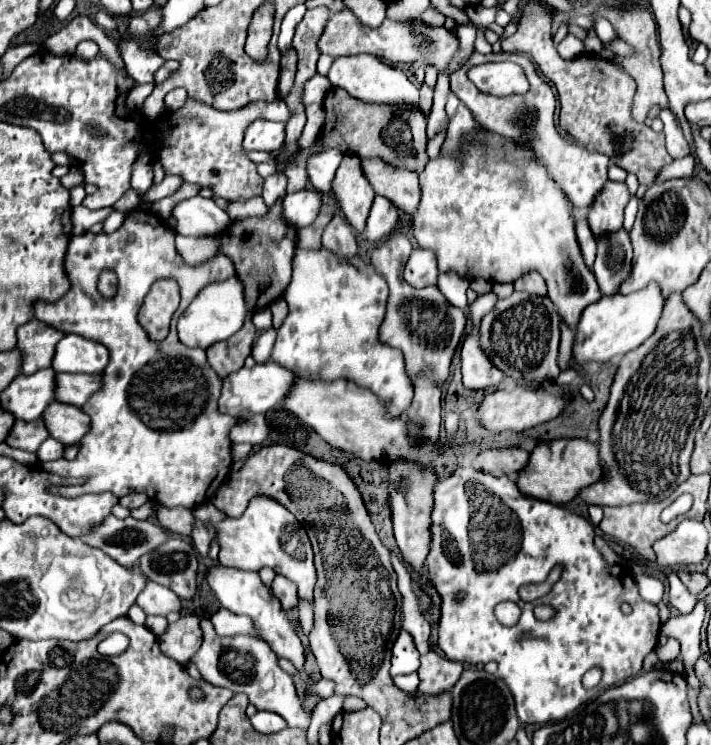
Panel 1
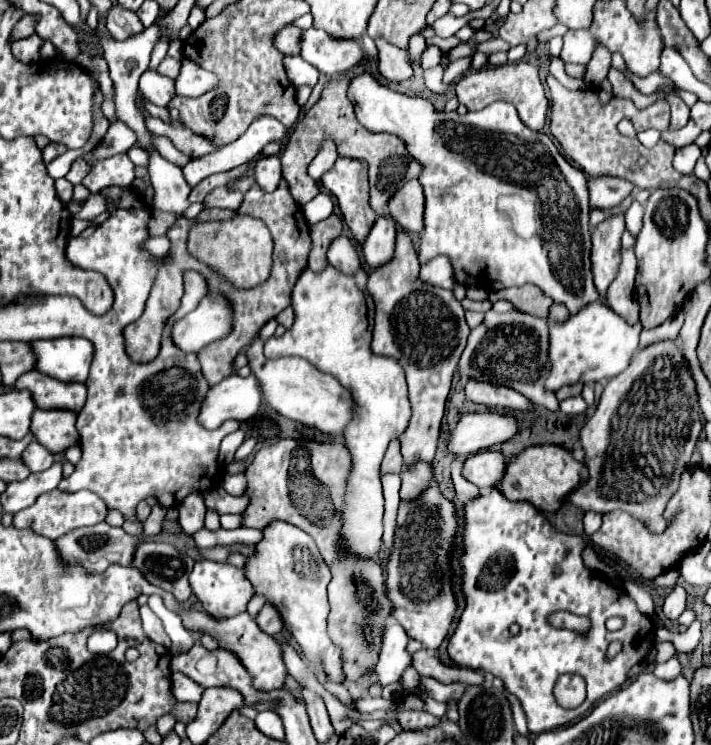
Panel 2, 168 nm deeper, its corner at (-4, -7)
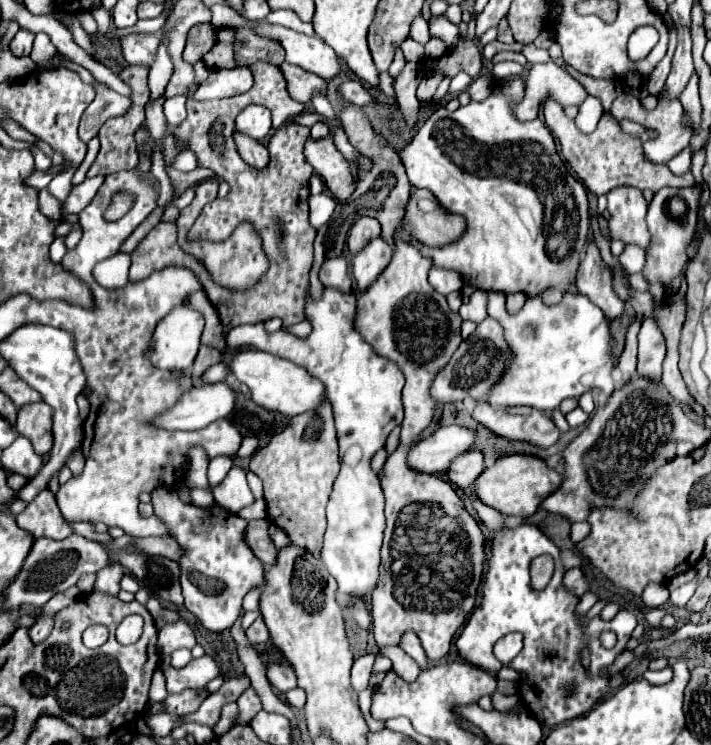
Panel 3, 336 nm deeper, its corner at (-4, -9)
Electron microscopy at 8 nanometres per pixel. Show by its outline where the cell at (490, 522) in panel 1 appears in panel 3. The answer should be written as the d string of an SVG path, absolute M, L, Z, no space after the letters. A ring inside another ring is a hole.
M519 524L513 528L507 526L497 532L491 532L487 580L481 588L479 608L473 610L461 636L455 642L457 652L465 662L487 672L499 672L503 664L493 654L495 642L509 632L521 632L525 636L523 650L511 660L509 668L521 672L521 678L517 682L517 696L543 728L551 728L561 722L569 722L573 718L583 716L609 692L611 680L603 670L609 668L617 660L617 656L625 652L625 646L637 626L637 616L631 610L619 612L609 622L605 622L601 616L595 616L585 624L585 614L575 612L579 598L563 586L565 572L567 568L561 562L559 548L537 526ZM541 554L553 556L555 574L545 590L533 590L529 580L529 566L533 558ZM605 630L617 634L617 646L613 646L611 650L603 648L599 640L601 632ZM583 644L589 644L591 648L591 666L587 670L581 666L579 658L579 648ZM571 680L575 682L575 694L565 698L563 684Z

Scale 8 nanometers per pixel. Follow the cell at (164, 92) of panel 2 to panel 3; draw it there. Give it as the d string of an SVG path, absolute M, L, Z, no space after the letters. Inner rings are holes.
M173 96L173 98L165 100L163 112L167 116L169 128L175 128L177 124L181 124L185 120L185 102L187 102L187 96Z

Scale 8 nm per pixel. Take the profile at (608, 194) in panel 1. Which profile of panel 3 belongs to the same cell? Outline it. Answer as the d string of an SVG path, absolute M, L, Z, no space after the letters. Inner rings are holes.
M595 240L587 244L587 256L581 262L581 272L577 274L577 288L581 294L589 296L589 300L597 304L607 318L617 318L623 314L623 302L613 288L613 274L603 262Z

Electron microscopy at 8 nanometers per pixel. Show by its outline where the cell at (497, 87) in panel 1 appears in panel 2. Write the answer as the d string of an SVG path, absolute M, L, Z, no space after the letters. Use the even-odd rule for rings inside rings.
M367 72L351 80L349 100L355 106L361 126L371 132L395 134L405 142L409 156L421 164L419 182L425 190L425 228L419 244L421 264L437 254L445 254L461 286L481 286L487 292L495 292L535 284L553 302L565 304L571 314L599 300L589 260L587 176L561 156L547 134L529 130L513 104L497 100L479 112L435 112L429 100L389 90Z

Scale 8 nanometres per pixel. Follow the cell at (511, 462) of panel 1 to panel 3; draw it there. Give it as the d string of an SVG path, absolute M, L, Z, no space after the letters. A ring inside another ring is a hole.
M471 450L465 456L459 456L457 460L453 460L453 464L447 470L447 476L453 484L467 490L475 484L477 476L481 476L483 470L485 470L483 454L479 450Z

